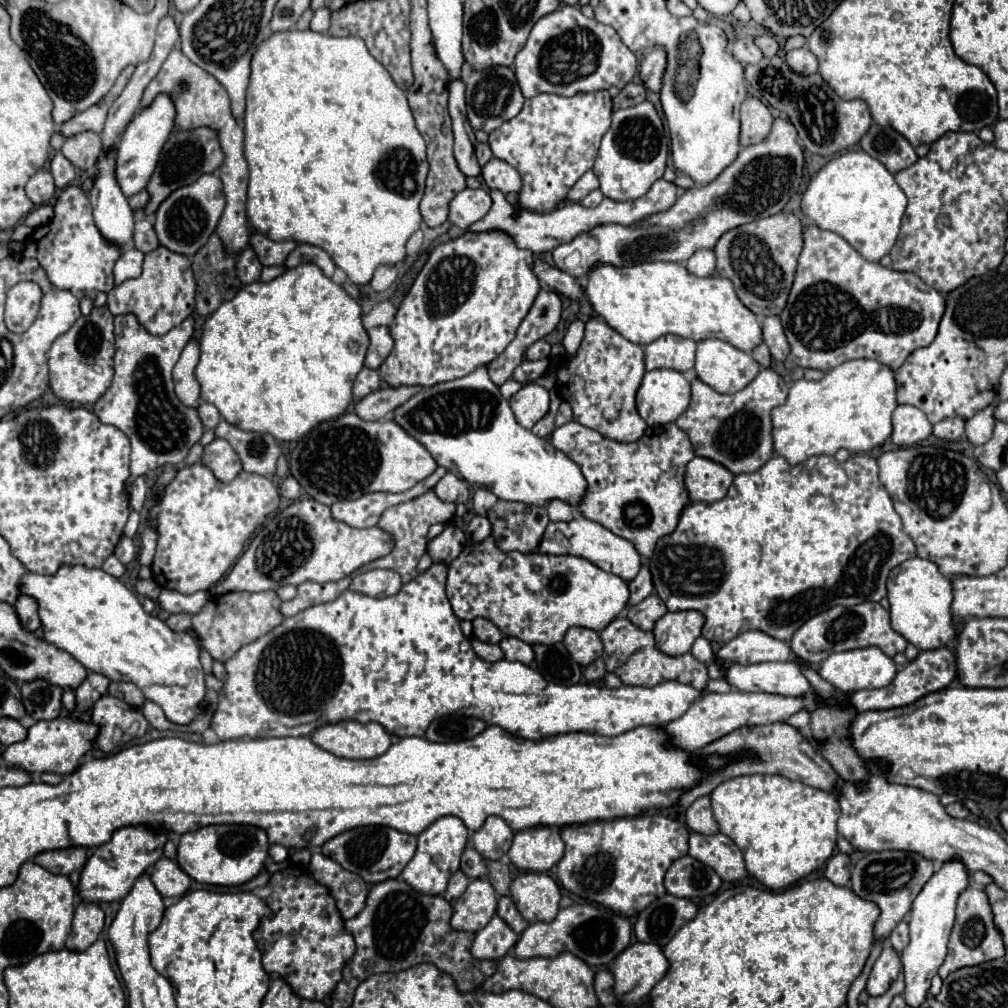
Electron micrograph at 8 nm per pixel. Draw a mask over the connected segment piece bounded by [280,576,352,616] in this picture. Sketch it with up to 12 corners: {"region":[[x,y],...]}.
{"region":[[352,576],[326,584],[304,582],[294,600],[280,604],[284,616],[294,616],[310,604],[336,600]]}

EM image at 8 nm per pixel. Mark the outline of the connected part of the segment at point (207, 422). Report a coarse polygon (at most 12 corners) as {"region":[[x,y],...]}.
{"region":[[208,402],[198,406],[200,420],[206,428],[216,428],[220,412]]}

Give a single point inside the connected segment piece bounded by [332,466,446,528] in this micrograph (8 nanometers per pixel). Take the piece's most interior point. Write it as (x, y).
(366, 511)

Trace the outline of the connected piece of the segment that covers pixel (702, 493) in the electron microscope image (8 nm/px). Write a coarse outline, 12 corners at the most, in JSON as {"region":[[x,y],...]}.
{"region":[[706,458],[686,468],[692,502],[722,500],[734,474]]}

